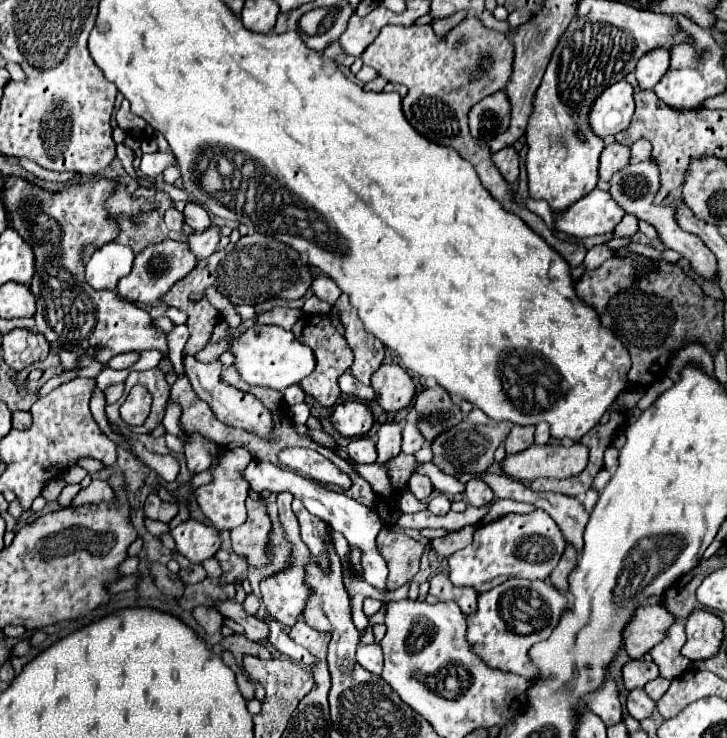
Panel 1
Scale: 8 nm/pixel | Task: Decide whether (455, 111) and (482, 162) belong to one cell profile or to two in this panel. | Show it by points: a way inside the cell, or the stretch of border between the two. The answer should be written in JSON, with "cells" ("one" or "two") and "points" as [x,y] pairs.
{"cells":"one","points":[[464,131],[476,148]]}

